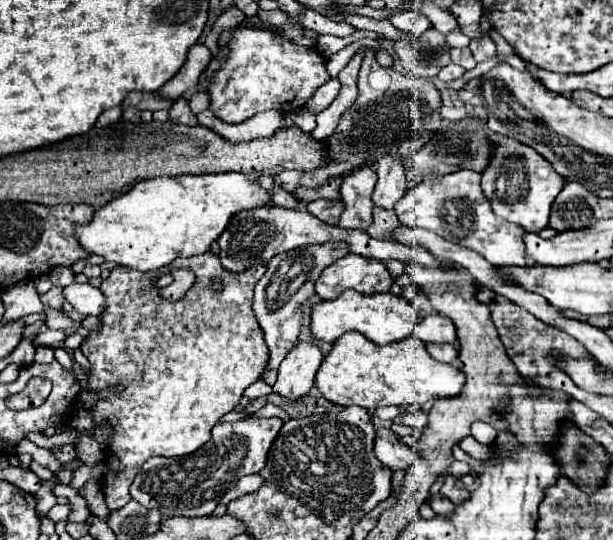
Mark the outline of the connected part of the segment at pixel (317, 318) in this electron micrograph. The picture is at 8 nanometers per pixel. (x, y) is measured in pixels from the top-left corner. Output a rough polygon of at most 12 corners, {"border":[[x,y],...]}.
{"border":[[345,290],[311,306],[311,338],[359,332],[375,344],[413,334],[415,308]]}

